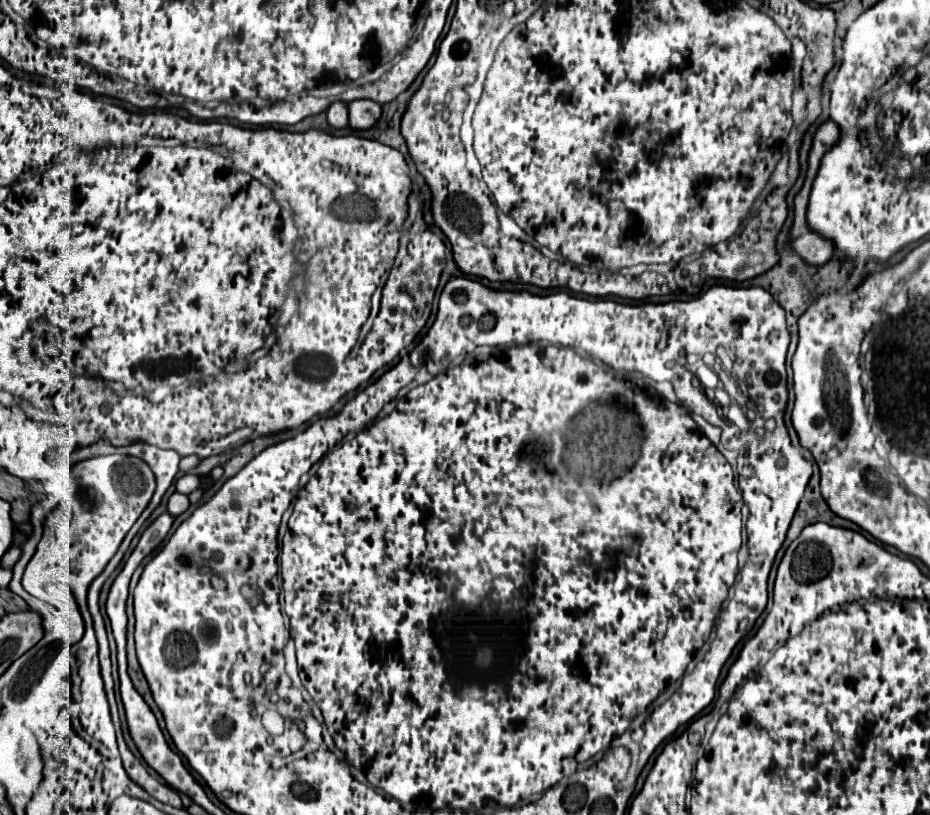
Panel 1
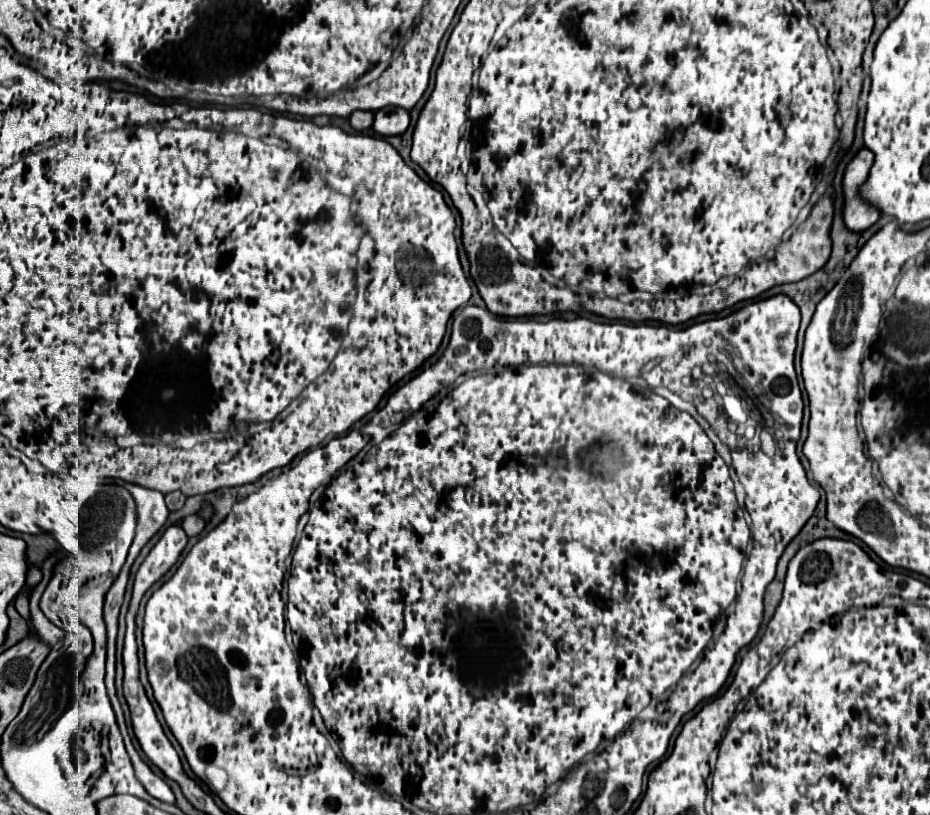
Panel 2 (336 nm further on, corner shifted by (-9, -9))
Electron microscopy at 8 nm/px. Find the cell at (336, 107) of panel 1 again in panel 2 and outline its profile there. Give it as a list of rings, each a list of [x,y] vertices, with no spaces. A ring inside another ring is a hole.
[[[357,110],[349,116],[349,122],[355,130],[367,130],[371,128],[373,124],[373,118],[375,118],[375,112],[369,112],[369,110]]]

